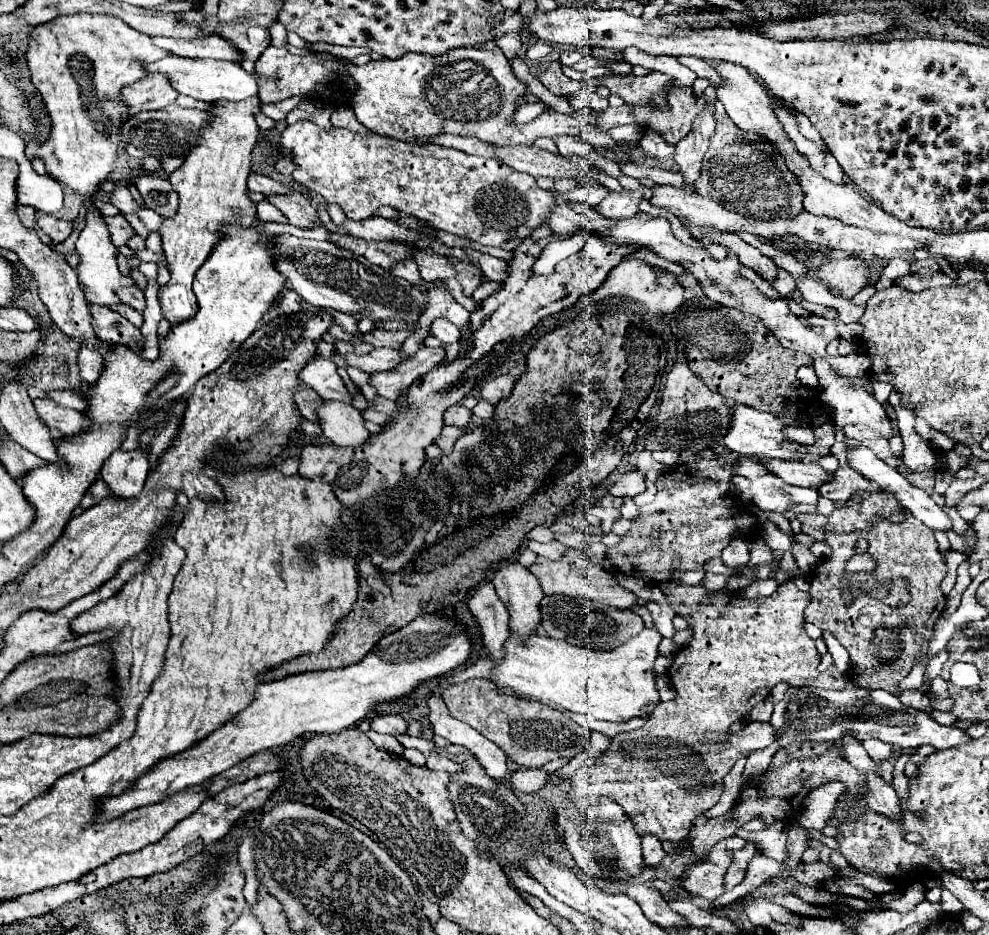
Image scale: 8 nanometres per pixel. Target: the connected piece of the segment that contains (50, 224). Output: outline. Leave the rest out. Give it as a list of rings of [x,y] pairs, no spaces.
[[[43,214],[43,216],[39,216],[37,224],[39,224],[39,228],[51,238],[51,242],[55,242],[55,244],[63,242],[63,240],[71,234],[71,222],[59,220],[59,218],[55,218],[55,216]]]

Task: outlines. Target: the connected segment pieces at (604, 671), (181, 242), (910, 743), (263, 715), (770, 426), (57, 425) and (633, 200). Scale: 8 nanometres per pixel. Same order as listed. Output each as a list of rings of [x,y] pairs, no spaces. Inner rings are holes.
[[[645,628],[639,636],[631,638],[623,646],[603,652],[585,646],[573,646],[563,640],[549,636],[529,634],[527,638],[509,632],[511,636],[503,644],[505,656],[501,662],[495,662],[489,654],[479,656],[473,664],[463,670],[457,670],[453,676],[441,680],[433,688],[433,696],[441,696],[447,686],[461,684],[473,678],[487,678],[499,688],[513,690],[523,700],[551,702],[559,708],[579,714],[591,714],[597,720],[609,722],[627,722],[643,714],[643,708],[659,700],[653,682],[653,662],[657,658],[657,646],[661,634],[657,628]]]
[[[259,98],[217,102],[217,108],[213,110],[215,122],[203,130],[197,146],[189,152],[183,166],[169,176],[169,182],[179,194],[179,210],[173,218],[167,218],[161,228],[163,252],[171,280],[159,288],[159,302],[163,318],[169,320],[171,326],[195,314],[195,294],[191,284],[199,266],[219,242],[219,228],[229,222],[239,222],[241,226],[259,224],[255,218],[255,204],[247,196],[251,150],[259,136],[259,126],[253,118],[255,112],[259,112]]]
[[[849,679],[841,690],[789,688],[785,692],[785,698],[775,704],[771,726],[775,726],[775,734],[779,734],[779,742],[775,742],[775,746],[769,746],[765,750],[753,750],[749,754],[741,776],[743,780],[759,778],[759,774],[765,774],[773,754],[787,744],[806,741],[836,742],[841,740],[843,732],[847,730],[853,732],[859,740],[879,738],[903,750],[919,748],[923,744],[931,744],[937,750],[945,750],[971,740],[971,736],[963,728],[941,726],[935,720],[931,720],[925,712],[903,706],[897,696],[885,690],[868,690],[859,687],[852,679]]]
[[[421,616],[409,622],[405,628],[381,638],[375,648],[353,666],[323,672],[303,672],[283,680],[259,684],[251,704],[221,728],[211,732],[189,750],[159,760],[153,768],[143,772],[143,776],[135,780],[127,792],[101,798],[97,804],[97,820],[115,820],[123,816],[123,812],[161,802],[163,798],[187,790],[189,786],[203,784],[205,780],[225,772],[255,752],[283,746],[307,732],[333,734],[351,728],[359,724],[359,720],[363,720],[375,704],[399,700],[425,678],[437,678],[451,668],[461,666],[469,658],[469,652],[471,644],[461,626],[437,616]]]
[[[731,406],[731,424],[727,434],[723,436],[723,444],[731,448],[733,452],[741,456],[771,456],[771,458],[789,458],[789,460],[803,460],[803,462],[813,462],[819,458],[819,450],[815,446],[801,446],[799,450],[781,450],[781,442],[787,440],[787,436],[781,434],[783,424],[767,412],[759,412],[751,406]]]
[[[49,398],[45,400],[33,400],[37,414],[45,420],[45,424],[51,428],[53,434],[65,434],[65,436],[77,436],[85,430],[89,430],[91,420],[87,418],[87,414],[73,410],[73,408],[65,408]]]
[[[643,188],[625,190],[621,194],[609,194],[595,210],[611,222],[633,218],[639,212],[639,202],[643,198]]]

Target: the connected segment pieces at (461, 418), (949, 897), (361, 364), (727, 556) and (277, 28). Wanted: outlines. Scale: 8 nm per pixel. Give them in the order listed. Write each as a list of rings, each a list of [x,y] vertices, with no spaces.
[[[457,404],[457,406],[451,406],[447,412],[445,412],[445,424],[453,424],[453,426],[459,426],[459,428],[467,428],[471,424],[471,418],[473,418],[473,412],[467,410],[465,406]]]
[[[946,888],[942,892],[940,905],[945,914],[958,914],[963,909],[961,902]]]
[[[375,348],[367,356],[349,356],[345,360],[351,366],[357,366],[357,368],[369,372],[369,374],[375,374],[375,372],[395,370],[401,362],[405,362],[409,358],[411,356],[403,356],[403,352],[395,350],[395,348]]]
[[[733,536],[729,546],[723,550],[721,560],[725,566],[739,566],[739,564],[747,564],[749,562],[749,550],[745,544],[743,536]]]
[[[275,22],[269,27],[271,44],[277,47],[284,47],[287,42],[287,30],[280,22]]]

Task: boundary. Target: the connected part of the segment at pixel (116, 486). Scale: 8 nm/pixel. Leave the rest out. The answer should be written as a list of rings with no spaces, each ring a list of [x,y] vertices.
[[[115,450],[101,468],[103,482],[111,488],[117,498],[133,498],[143,490],[143,482],[149,474],[147,454],[139,450],[121,452]]]

